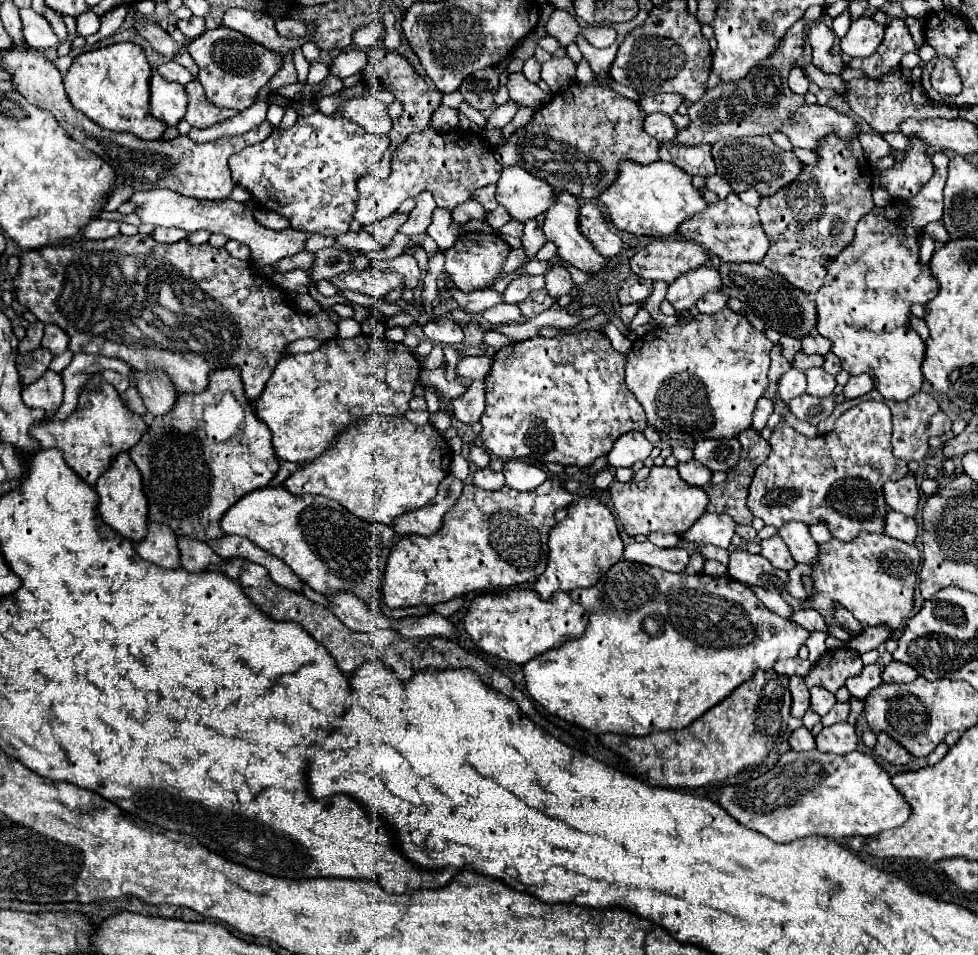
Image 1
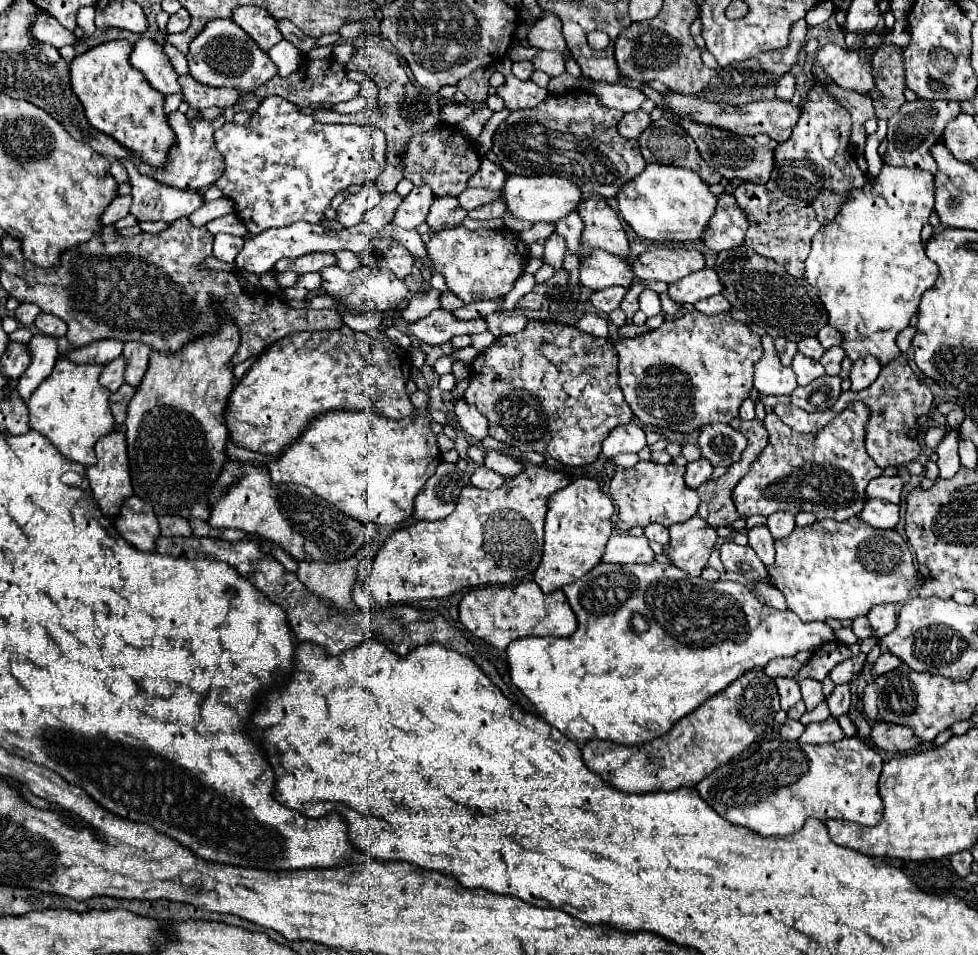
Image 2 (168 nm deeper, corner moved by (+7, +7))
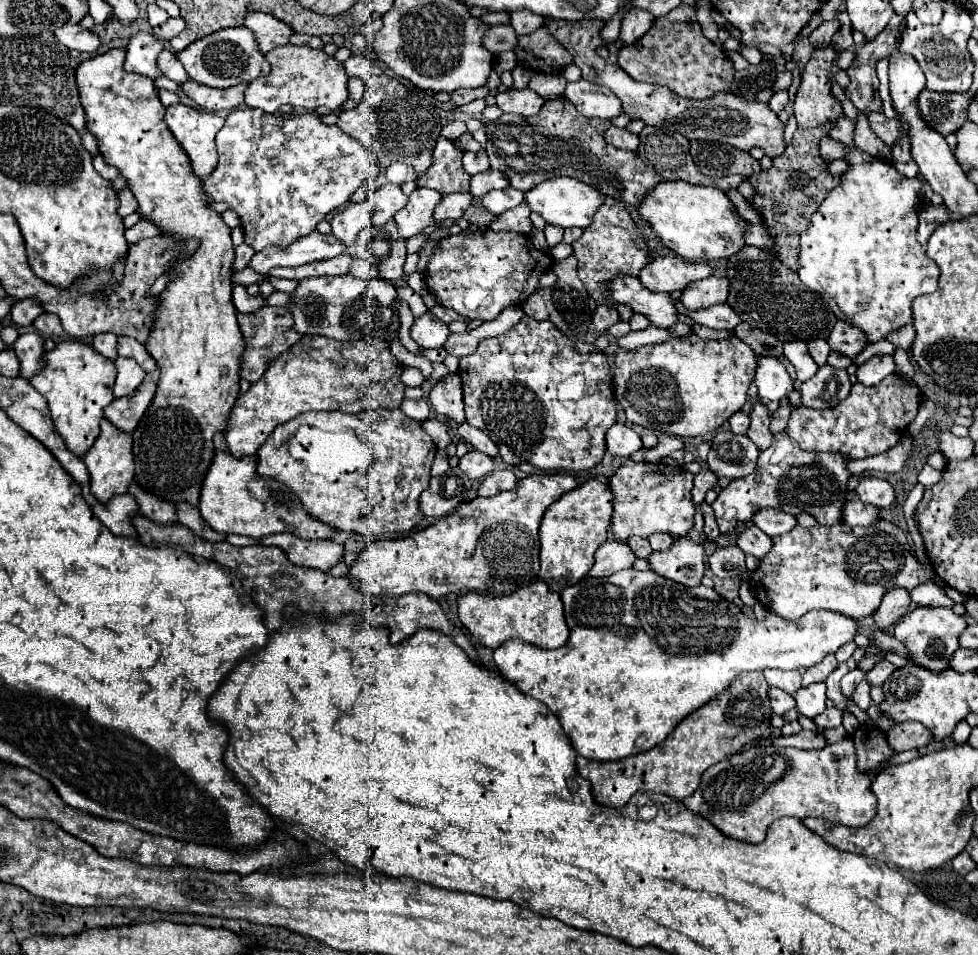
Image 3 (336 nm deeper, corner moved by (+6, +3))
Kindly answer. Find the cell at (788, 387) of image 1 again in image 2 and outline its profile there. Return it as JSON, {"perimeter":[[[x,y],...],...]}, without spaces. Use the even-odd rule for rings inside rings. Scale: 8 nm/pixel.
{"perimeter":[[[771,335],[761,337],[761,341],[763,357],[755,363],[755,389],[767,395],[789,395],[797,387],[793,369],[781,365]]]}

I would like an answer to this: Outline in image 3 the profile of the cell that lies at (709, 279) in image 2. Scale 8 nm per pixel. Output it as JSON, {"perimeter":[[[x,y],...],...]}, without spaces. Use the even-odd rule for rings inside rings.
{"perimeter":[[[710,275],[706,279],[692,281],[692,285],[688,285],[688,289],[682,291],[680,301],[688,309],[706,309],[724,303],[726,295],[728,295],[728,279]]]}

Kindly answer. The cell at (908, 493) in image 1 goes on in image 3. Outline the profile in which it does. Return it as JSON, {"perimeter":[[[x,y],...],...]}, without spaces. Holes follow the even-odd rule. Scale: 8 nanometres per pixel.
{"perimeter":[[[864,477],[858,483],[856,493],[864,503],[876,507],[892,507],[896,499],[894,487],[886,479],[878,479],[878,477]]]}

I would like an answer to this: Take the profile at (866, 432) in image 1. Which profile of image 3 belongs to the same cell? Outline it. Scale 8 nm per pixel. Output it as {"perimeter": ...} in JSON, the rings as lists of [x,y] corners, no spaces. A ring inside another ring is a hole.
{"perimeter":[[[786,433],[774,435],[774,443],[760,453],[754,473],[732,479],[730,485],[722,489],[718,499],[712,503],[720,531],[726,533],[736,525],[736,521],[750,521],[760,509],[782,509],[790,515],[808,513],[820,525],[840,523],[844,503],[850,497],[848,461],[850,459],[842,453],[804,451]]]}

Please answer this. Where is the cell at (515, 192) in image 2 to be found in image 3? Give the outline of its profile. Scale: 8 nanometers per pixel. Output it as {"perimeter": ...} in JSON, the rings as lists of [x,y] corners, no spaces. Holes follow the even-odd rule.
{"perimeter":[[[556,177],[556,179],[548,179],[548,181],[536,185],[536,189],[530,189],[528,193],[524,193],[524,201],[530,207],[530,211],[542,215],[548,225],[558,225],[562,229],[566,229],[566,227],[584,229],[584,227],[588,227],[588,223],[592,223],[596,209],[604,201],[604,195],[600,191],[596,191],[594,187],[584,185],[582,181],[576,181],[572,177]]]}

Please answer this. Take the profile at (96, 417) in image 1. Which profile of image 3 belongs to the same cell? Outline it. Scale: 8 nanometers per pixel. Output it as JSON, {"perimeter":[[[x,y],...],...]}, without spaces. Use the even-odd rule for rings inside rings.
{"perimeter":[[[62,341],[46,353],[46,369],[32,377],[32,387],[48,401],[48,409],[58,435],[66,441],[66,447],[76,455],[84,457],[100,435],[100,421],[104,407],[114,401],[112,387],[116,379],[114,361],[100,357],[90,345],[80,341]]]}

